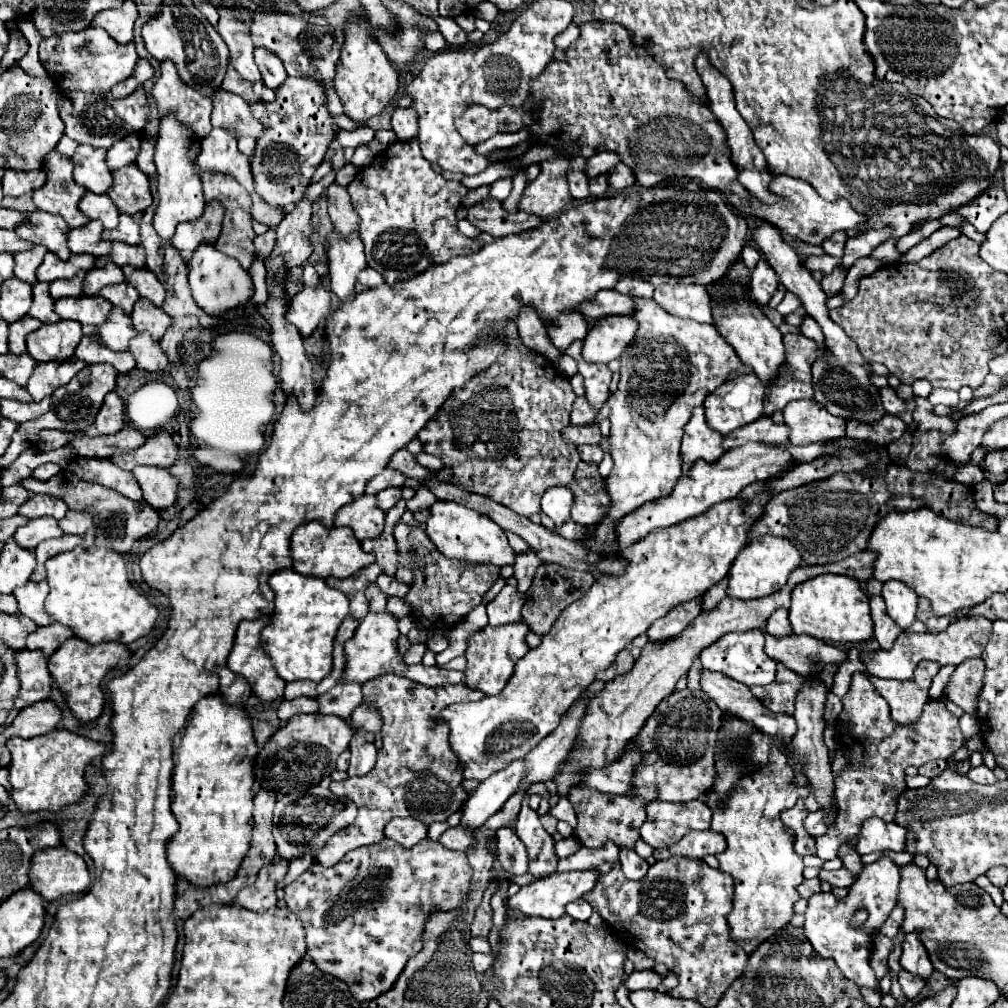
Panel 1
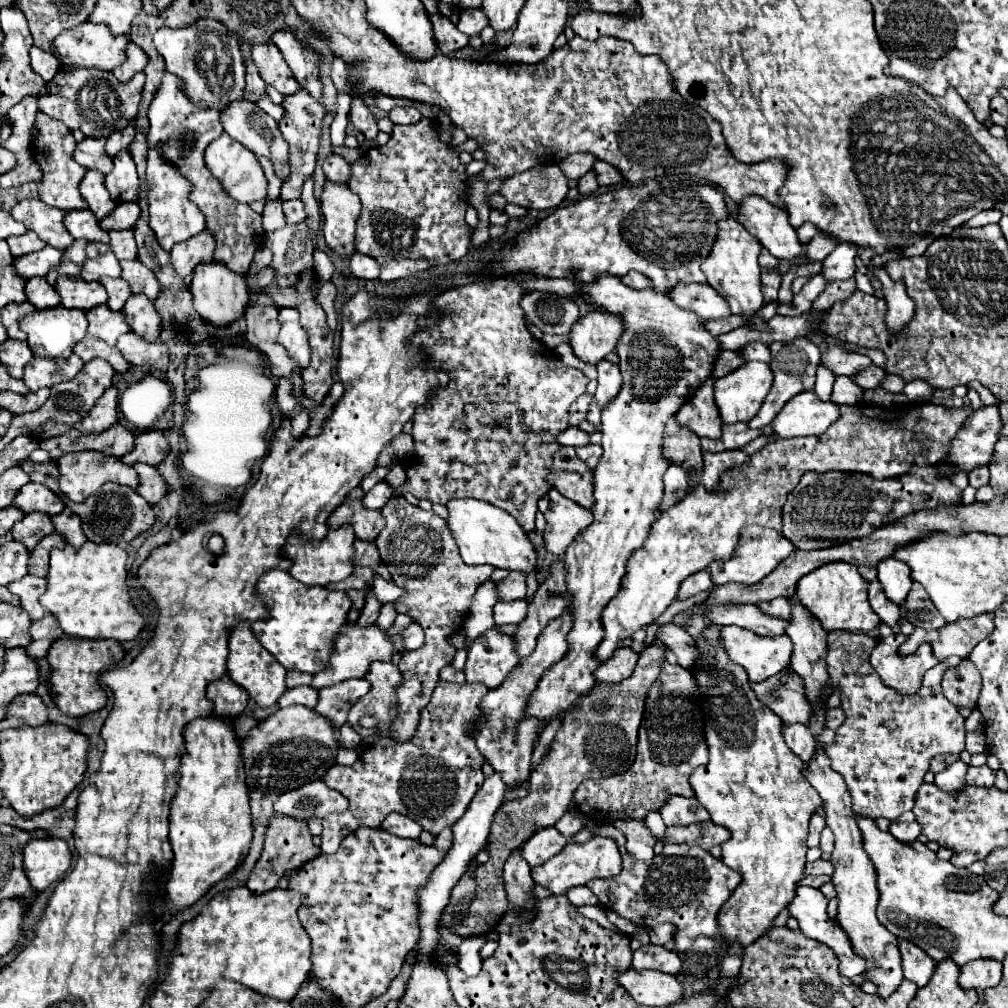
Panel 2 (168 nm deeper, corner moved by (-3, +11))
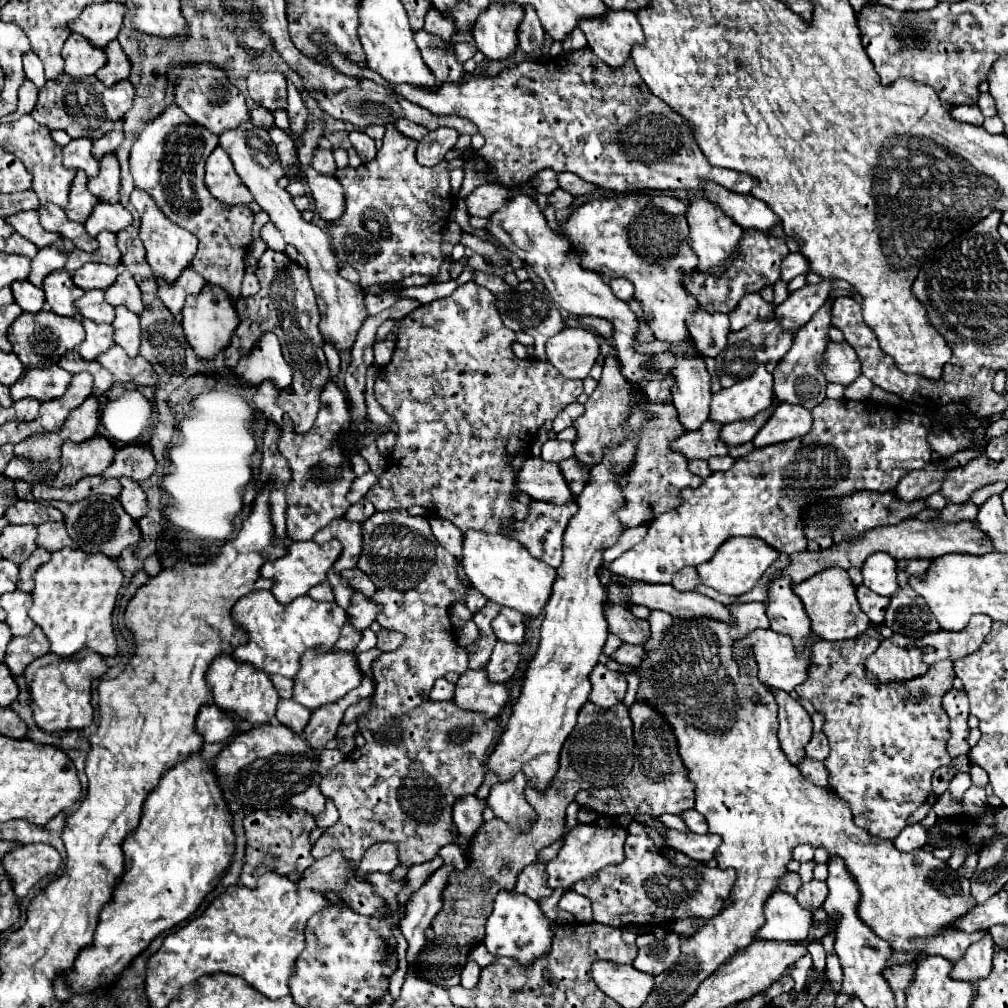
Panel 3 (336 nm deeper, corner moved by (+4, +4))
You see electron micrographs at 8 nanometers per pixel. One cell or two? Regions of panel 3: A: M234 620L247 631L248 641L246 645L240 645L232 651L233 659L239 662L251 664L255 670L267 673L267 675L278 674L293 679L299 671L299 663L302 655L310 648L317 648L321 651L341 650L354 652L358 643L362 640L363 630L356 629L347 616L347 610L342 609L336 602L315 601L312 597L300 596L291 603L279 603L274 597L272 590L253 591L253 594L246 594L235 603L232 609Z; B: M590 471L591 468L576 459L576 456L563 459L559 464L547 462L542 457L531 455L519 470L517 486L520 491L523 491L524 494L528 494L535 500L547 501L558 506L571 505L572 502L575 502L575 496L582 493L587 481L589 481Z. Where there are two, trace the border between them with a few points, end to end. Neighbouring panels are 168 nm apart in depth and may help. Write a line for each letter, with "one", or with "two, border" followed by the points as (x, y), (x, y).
A: two, border (348, 617), (341, 627), (337, 640), (333, 644), (333, 649)
B: two, border (559, 464), (561, 474), (574, 496)

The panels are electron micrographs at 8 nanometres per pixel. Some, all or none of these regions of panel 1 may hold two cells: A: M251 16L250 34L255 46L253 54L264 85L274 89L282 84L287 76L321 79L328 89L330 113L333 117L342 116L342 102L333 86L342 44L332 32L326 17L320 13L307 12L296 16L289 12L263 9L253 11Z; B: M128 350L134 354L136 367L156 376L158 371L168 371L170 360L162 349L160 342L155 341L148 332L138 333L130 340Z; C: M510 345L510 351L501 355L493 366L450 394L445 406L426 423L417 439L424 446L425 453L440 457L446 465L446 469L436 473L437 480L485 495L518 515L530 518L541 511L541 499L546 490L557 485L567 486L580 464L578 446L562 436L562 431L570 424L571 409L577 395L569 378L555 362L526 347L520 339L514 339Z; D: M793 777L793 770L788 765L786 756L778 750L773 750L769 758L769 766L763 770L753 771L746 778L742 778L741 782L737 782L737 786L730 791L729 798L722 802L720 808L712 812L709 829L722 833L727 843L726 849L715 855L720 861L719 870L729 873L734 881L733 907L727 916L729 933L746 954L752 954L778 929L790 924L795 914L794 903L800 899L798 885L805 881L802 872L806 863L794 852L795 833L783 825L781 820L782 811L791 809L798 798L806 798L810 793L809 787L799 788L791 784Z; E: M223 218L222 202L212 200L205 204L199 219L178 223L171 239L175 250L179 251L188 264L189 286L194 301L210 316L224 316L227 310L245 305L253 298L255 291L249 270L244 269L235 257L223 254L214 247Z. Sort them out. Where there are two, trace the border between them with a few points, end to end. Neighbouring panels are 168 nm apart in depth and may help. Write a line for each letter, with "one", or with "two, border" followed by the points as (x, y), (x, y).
A: two, border (255, 47), (265, 46), (281, 61), (287, 75)
B: one
C: one
D: one
E: two, border (212, 243), (202, 242), (186, 261)

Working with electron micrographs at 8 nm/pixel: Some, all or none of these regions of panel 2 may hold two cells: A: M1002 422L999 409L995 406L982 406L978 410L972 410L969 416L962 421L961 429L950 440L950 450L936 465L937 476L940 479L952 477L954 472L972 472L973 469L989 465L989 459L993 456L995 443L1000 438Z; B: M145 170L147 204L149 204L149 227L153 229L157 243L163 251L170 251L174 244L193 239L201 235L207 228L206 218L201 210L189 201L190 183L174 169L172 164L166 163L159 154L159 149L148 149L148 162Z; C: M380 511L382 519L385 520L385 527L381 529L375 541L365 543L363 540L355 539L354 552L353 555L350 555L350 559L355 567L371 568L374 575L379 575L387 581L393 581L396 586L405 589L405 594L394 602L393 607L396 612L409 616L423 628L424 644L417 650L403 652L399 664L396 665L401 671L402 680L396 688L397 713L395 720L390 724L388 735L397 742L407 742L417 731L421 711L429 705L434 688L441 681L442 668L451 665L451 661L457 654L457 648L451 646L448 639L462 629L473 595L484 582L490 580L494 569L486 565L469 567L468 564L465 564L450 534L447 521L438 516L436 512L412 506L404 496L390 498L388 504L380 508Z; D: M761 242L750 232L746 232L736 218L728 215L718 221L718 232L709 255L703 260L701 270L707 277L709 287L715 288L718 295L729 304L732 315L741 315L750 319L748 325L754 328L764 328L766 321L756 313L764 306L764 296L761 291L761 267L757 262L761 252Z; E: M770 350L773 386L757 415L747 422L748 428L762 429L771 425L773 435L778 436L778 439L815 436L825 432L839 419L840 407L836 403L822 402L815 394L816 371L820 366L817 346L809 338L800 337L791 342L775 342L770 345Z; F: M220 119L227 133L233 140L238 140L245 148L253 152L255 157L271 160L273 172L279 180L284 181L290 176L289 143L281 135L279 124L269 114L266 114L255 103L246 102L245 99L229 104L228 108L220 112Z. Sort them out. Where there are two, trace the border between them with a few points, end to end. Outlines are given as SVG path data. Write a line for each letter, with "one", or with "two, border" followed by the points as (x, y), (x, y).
A: one
B: one
C: two, border (374, 541), (377, 555), (389, 572), (392, 580)
D: one
E: two, border (813, 391), (808, 389), (796, 394), (776, 414), (771, 424)
F: one

